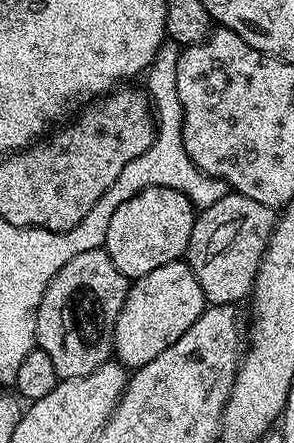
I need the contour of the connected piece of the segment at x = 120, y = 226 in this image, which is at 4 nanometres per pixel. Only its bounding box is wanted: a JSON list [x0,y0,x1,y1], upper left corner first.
[103,187,194,281]

